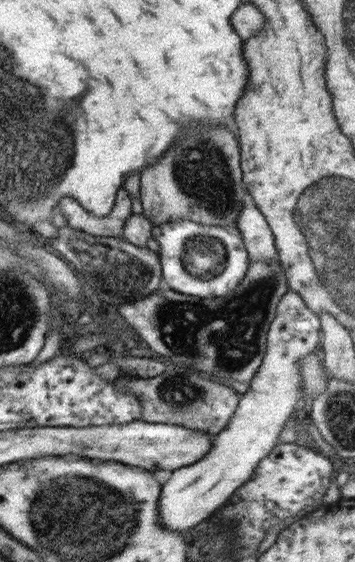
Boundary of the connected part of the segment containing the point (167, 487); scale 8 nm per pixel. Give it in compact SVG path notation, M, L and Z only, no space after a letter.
M288 291L278 302L276 315L270 323L266 337L266 357L251 379L250 389L242 394L238 408L229 419L227 427L213 436L210 451L207 451L206 455L199 459L200 461L175 470L172 477L162 486L159 516L164 527L184 533L204 521L206 517L210 517L210 513L214 513L220 505L224 505L226 499L252 477L252 473L260 466L260 462L279 443L279 437L281 437L287 419L295 413L298 400L303 398L300 393L302 376L298 362L320 348L321 321L319 315L313 313L298 292Z

